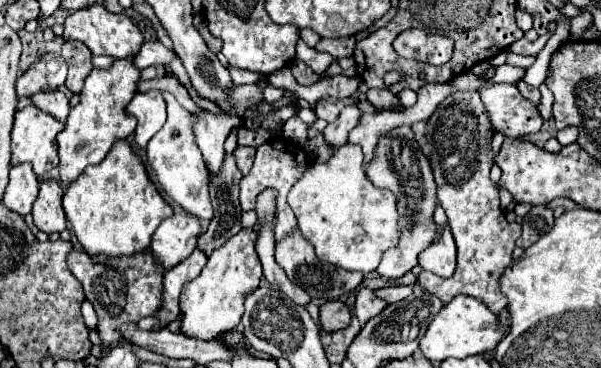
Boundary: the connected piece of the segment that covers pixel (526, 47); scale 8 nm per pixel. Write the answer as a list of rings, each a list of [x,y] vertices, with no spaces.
[[[548,33],[539,36],[535,41],[528,41],[526,38],[514,42],[510,45],[511,52],[524,56],[537,56],[538,53],[544,48],[544,45],[549,40],[550,35]]]

